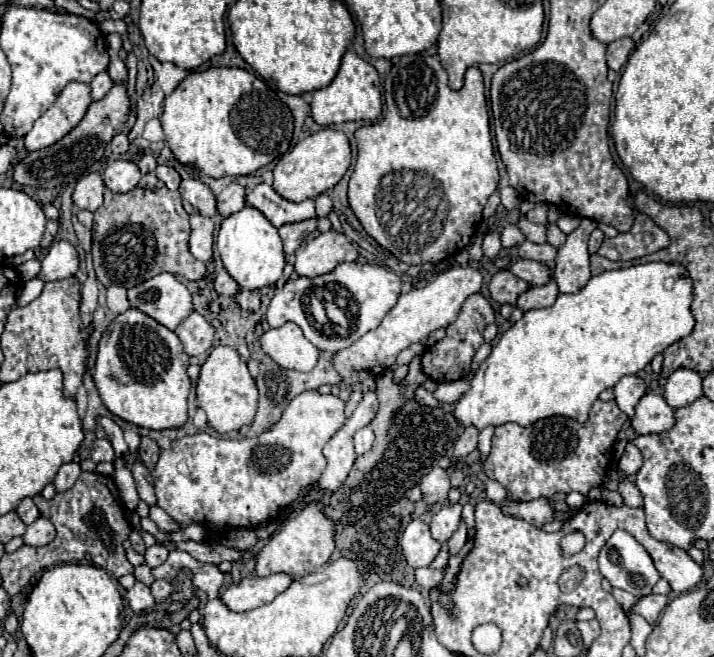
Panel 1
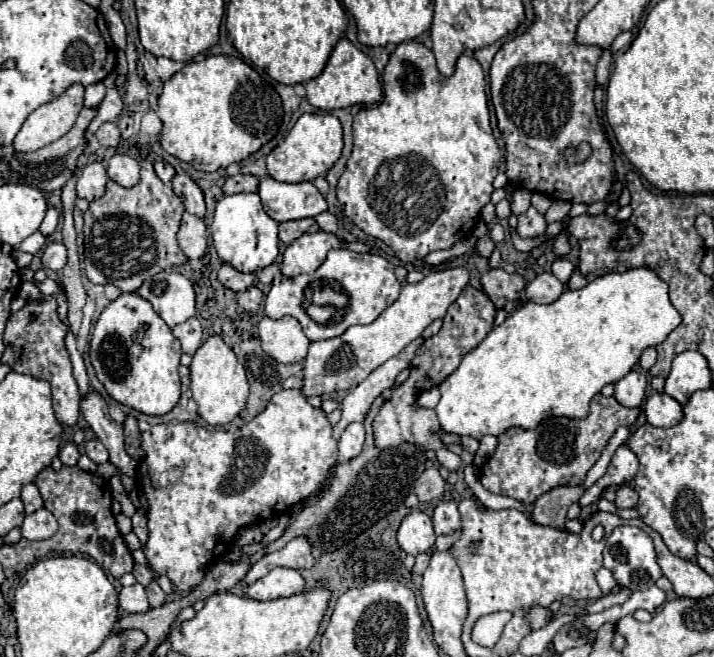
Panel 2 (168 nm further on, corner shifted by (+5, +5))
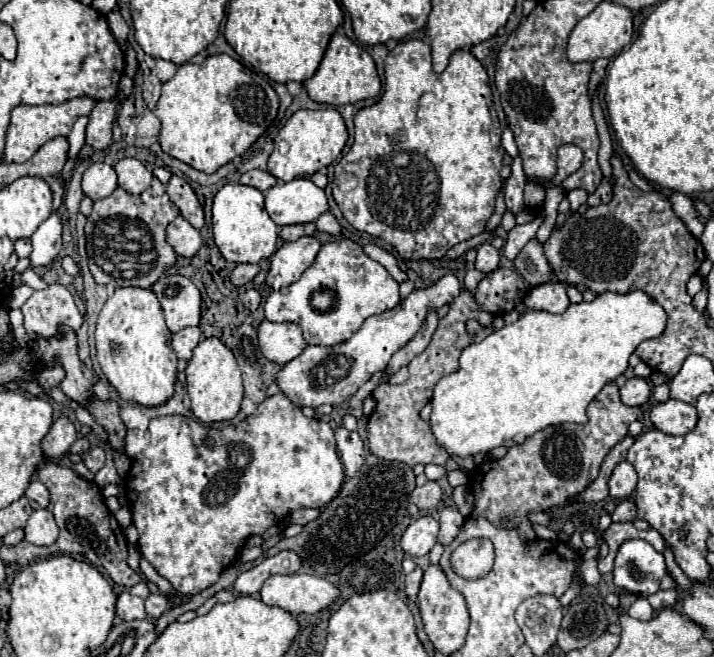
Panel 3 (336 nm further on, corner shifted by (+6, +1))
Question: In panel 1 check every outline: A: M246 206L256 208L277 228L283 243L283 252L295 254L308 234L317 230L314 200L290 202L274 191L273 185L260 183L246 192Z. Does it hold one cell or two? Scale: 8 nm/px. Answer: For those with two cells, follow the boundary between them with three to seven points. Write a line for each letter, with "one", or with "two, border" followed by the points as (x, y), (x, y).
A: two, border (316, 219), (312, 217), (283, 223), (277, 229)

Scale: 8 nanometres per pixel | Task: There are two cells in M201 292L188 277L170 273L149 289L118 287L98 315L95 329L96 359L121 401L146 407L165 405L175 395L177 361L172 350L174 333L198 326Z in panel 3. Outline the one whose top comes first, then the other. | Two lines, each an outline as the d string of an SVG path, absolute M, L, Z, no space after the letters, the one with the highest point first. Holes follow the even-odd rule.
M170 273L158 279L150 291L158 298L170 332L198 326L201 313L201 292L188 277Z
M141 287L115 288L97 320L96 359L121 401L139 404L143 409L165 405L175 395L179 359L171 346L173 333L166 326L162 306L154 292Z

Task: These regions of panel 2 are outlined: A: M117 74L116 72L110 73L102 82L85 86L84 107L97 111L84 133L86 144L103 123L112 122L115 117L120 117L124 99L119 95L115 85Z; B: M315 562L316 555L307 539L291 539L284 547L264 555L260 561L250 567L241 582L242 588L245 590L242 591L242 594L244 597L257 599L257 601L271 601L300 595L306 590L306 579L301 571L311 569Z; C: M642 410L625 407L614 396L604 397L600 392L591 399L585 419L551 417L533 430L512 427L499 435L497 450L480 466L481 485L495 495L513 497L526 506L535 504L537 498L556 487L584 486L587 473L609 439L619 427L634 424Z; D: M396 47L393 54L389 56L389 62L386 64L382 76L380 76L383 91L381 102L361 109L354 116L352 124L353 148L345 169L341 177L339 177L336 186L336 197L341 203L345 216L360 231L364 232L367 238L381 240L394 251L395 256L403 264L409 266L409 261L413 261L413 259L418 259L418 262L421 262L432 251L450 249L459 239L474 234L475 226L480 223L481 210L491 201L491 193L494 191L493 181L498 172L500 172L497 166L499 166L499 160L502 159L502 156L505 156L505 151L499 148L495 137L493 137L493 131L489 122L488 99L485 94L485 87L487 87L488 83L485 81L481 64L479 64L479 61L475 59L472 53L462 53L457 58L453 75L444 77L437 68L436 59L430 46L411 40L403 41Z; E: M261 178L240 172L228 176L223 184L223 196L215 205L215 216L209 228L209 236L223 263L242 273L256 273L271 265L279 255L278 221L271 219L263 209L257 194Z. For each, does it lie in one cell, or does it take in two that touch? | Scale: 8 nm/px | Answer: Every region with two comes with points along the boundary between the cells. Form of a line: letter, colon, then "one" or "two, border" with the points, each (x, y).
A: two, border (102, 81), (105, 94), (97, 109)
B: two, border (300, 571), (297, 568), (287, 566), (274, 566), (256, 581), (243, 585)
C: one
D: one
E: two, border (255, 192), (240, 191), (224, 194)

